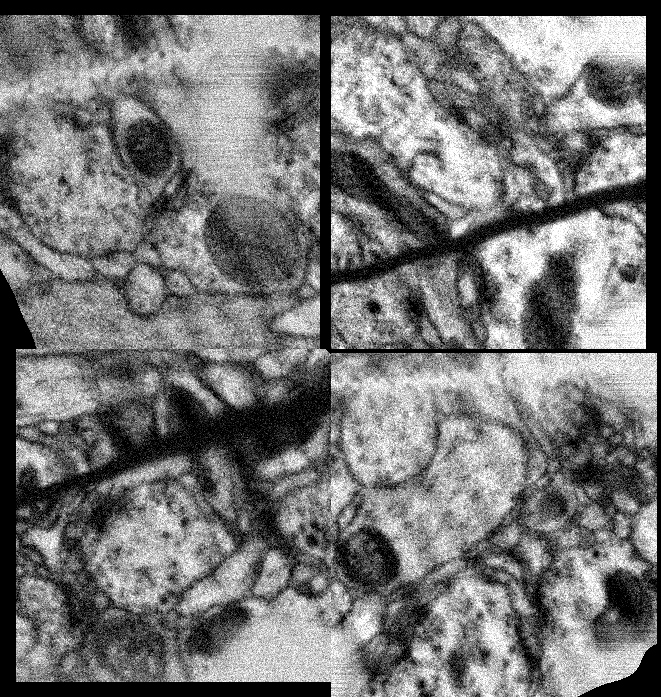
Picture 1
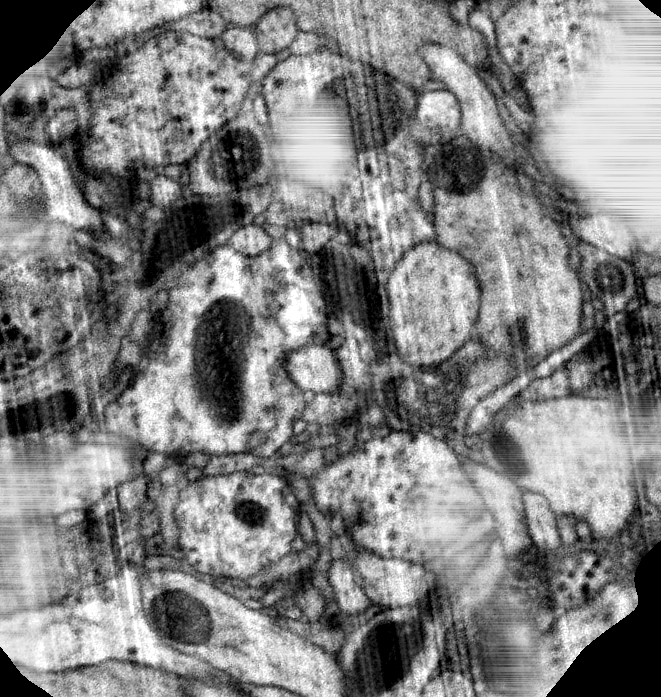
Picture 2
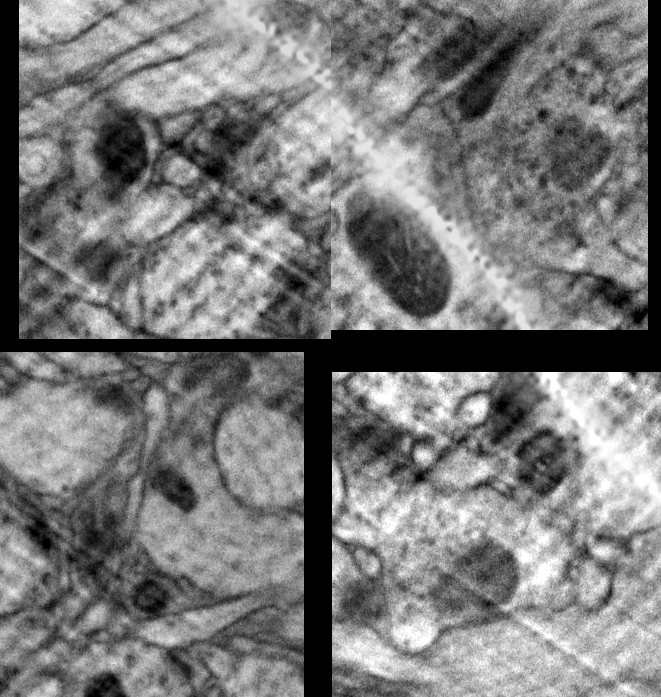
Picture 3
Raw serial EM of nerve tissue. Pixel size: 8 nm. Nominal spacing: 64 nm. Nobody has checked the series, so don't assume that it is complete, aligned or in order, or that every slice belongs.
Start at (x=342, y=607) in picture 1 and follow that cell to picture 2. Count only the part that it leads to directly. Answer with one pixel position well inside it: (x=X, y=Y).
(x=435, y=118)

